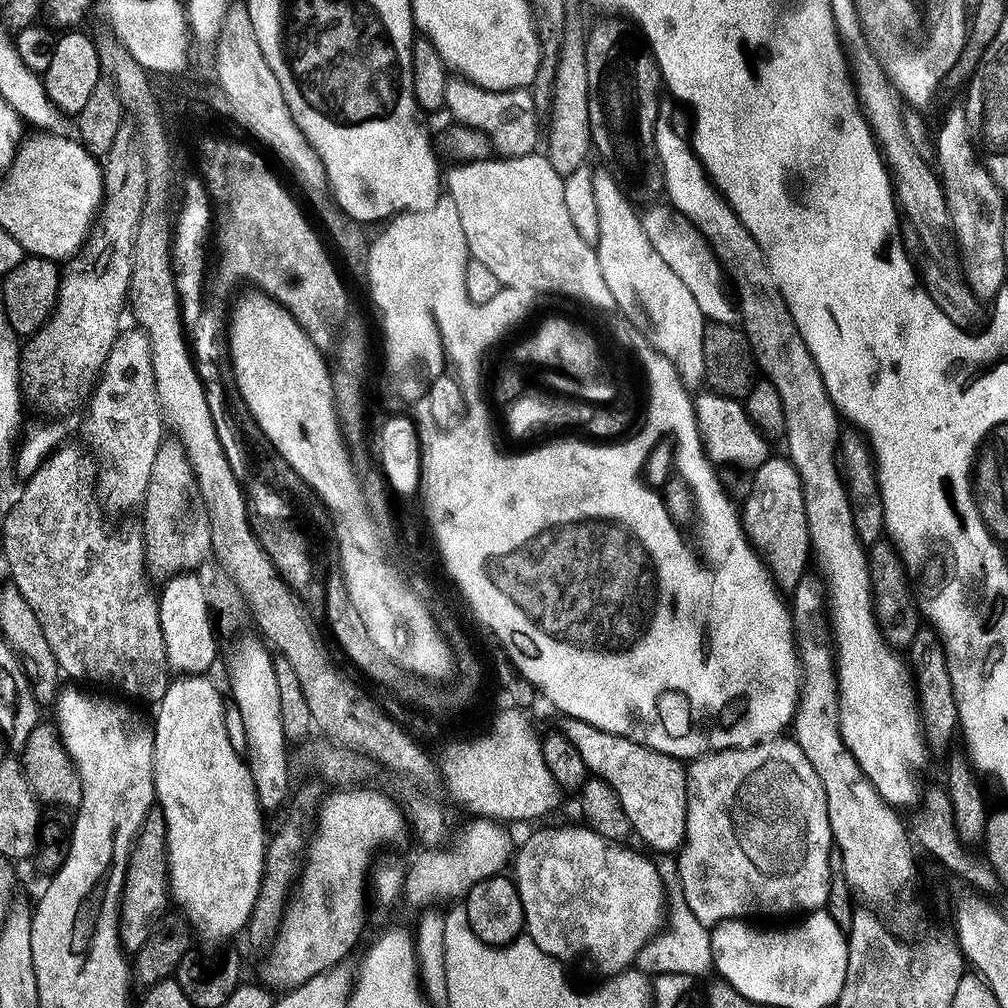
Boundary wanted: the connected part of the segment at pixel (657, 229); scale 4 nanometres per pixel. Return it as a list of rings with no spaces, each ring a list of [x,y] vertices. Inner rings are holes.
[[[656,202],[645,208],[648,209],[643,209],[640,221],[646,230],[646,238],[650,238],[654,250],[662,254],[670,270],[674,270],[674,274],[678,274],[678,278],[686,282],[690,294],[694,294],[694,302],[698,302],[698,310],[702,310],[702,314],[709,321],[735,325],[738,320],[737,305],[726,287],[726,277],[720,262],[712,253],[711,246],[704,241],[704,235],[682,213],[663,203]]]

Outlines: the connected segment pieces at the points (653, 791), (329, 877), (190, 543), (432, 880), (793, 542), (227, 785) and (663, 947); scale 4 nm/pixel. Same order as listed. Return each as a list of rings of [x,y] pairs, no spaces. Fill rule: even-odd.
[[[564,716],[558,731],[570,740],[585,762],[587,771],[606,781],[618,794],[633,833],[641,836],[659,854],[672,854],[684,842],[688,809],[688,774],[685,765],[675,756],[667,756],[647,748],[628,736],[619,736],[590,726],[573,716]]]
[[[360,786],[336,790],[333,796],[325,795],[320,811],[315,813],[314,833],[306,850],[298,887],[284,909],[284,920],[264,964],[263,983],[273,989],[297,988],[345,959],[344,955],[360,936],[360,923],[364,920],[364,884],[366,888],[372,851],[383,844],[396,844],[404,835],[409,835],[410,825],[401,805],[399,808],[380,792],[356,787]]]
[[[175,438],[165,439],[154,458],[150,482],[142,501],[144,567],[153,581],[163,582],[182,572],[192,572],[207,556],[213,555],[212,527],[208,525],[207,512],[194,503],[195,487],[196,475],[192,473],[180,441]]]
[[[472,818],[469,821],[457,836],[455,833],[451,837],[447,846],[429,847],[409,868],[406,868],[402,896],[403,899],[408,899],[416,910],[423,909],[433,902],[440,902],[436,900],[452,902],[457,898],[463,898],[479,880],[505,871],[504,863],[507,860],[509,863],[514,852],[512,836],[504,829],[507,827],[503,823],[485,818]]]
[[[783,455],[771,456],[761,460],[752,472],[753,489],[739,509],[740,522],[749,544],[764,561],[777,589],[791,594],[806,575],[807,568],[804,567],[810,564],[804,487],[791,460]]]
[[[202,674],[175,677],[160,699],[152,733],[152,781],[156,787],[155,803],[166,818],[171,903],[181,908],[177,909],[193,929],[200,928],[202,939],[220,944],[239,928],[241,931],[248,927],[264,877],[266,835],[245,757],[235,752],[226,734],[224,698],[208,678]]]
[[[663,857],[657,865],[660,880],[664,884],[666,895],[666,928],[661,929],[656,937],[642,948],[635,956],[634,966],[644,975],[655,976],[704,976],[713,969],[711,929],[694,917],[686,905],[682,894],[680,878],[677,874],[676,861]]]

